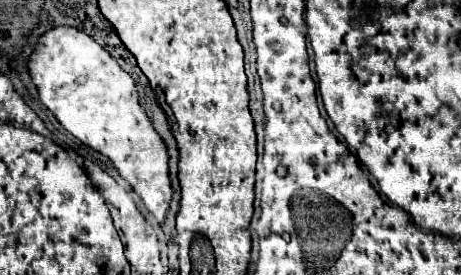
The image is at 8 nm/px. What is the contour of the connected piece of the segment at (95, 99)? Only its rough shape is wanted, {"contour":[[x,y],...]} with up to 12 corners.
{"contour":[[84,31],[30,57],[40,101],[164,223],[168,149],[130,73]]}

